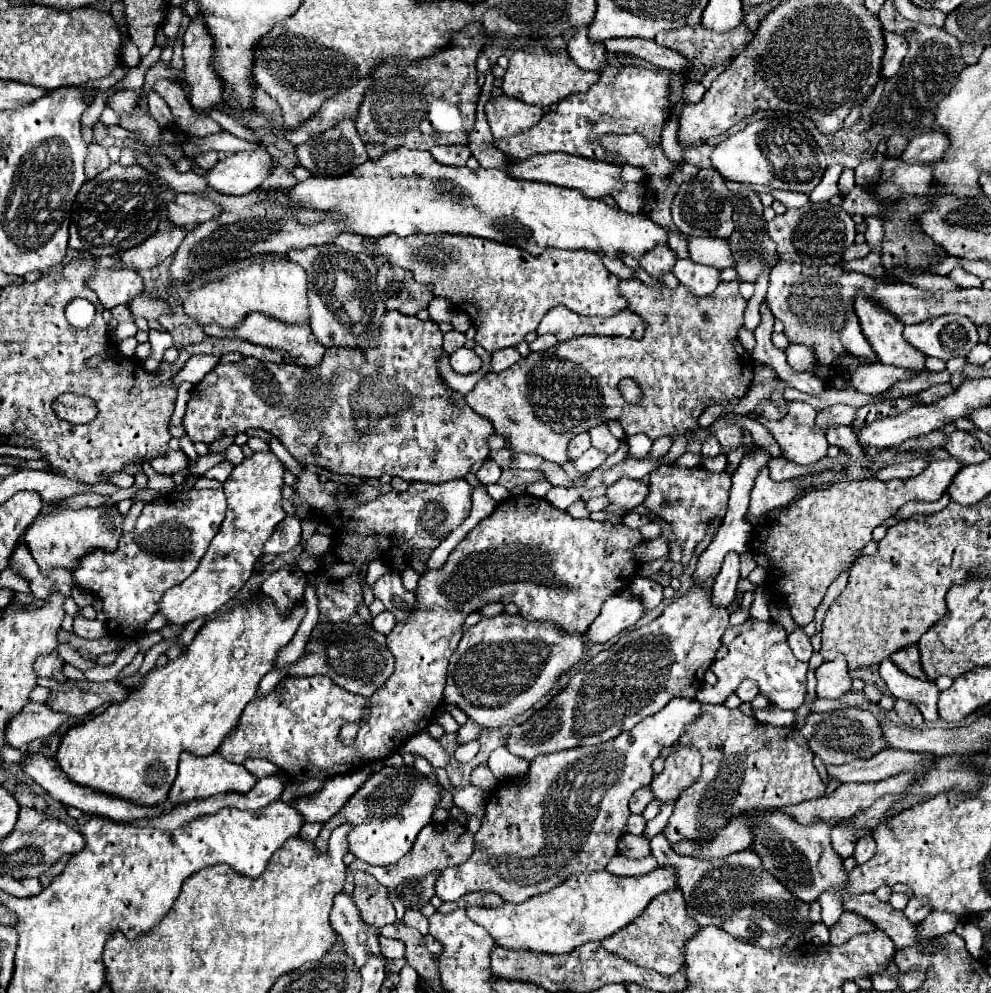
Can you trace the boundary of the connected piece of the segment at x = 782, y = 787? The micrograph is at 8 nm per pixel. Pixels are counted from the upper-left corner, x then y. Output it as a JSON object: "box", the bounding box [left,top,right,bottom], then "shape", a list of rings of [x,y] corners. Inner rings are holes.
{"box":[661,699,825,843],"shape":[[[805,699],[805,705],[797,709],[797,723],[793,727],[773,727],[763,725],[751,715],[743,715],[739,709],[729,709],[725,705],[703,705],[703,717],[679,737],[679,745],[693,745],[703,755],[703,771],[701,777],[687,789],[687,793],[681,793],[681,797],[675,803],[673,815],[669,817],[665,829],[661,831],[669,843],[681,843],[681,841],[713,841],[715,835],[719,835],[731,817],[739,815],[741,811],[749,809],[777,809],[783,805],[795,805],[807,799],[817,799],[825,795],[825,783],[819,777],[815,765],[813,765],[813,753],[805,745],[807,741],[799,733],[805,717],[809,715],[809,703],[811,699]]]}

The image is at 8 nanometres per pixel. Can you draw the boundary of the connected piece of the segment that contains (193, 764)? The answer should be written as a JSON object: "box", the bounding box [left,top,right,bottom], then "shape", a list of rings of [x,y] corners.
{"box":[169,753,257,803],"shape":[[[183,753],[179,761],[179,775],[173,783],[173,789],[169,791],[171,801],[179,803],[189,803],[193,799],[207,799],[217,793],[249,793],[257,783],[257,777],[253,777],[243,765],[235,765],[229,761],[223,761],[219,753],[211,753],[207,757],[197,757],[193,753]]]}

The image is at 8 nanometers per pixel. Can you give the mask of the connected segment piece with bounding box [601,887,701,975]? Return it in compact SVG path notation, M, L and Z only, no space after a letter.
M679 887L671 889L671 893L663 893L663 897L655 897L651 905L647 905L647 913L635 921L635 925L627 925L623 933L615 933L615 937L607 937L601 941L607 953L615 953L635 965L653 969L663 975L675 975L683 969L683 943L687 943L701 927L695 925L693 917L687 913L683 905L683 893Z

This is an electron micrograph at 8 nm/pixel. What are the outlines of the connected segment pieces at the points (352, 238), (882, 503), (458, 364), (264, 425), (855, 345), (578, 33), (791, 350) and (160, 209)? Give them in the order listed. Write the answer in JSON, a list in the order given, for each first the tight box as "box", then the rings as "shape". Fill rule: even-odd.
[{"box":[329,233,371,255],"shape":[[[339,233],[339,237],[335,241],[331,241],[329,245],[339,245],[343,249],[349,249],[349,251],[355,251],[355,253],[365,253],[365,255],[371,255],[365,247],[363,247],[363,239],[359,235],[351,235],[351,233]]]},{"box":[753,457,961,627],"shape":[[[955,457],[945,461],[933,459],[921,475],[911,479],[833,483],[831,487],[805,491],[799,495],[799,499],[783,507],[771,523],[759,525],[755,529],[753,551],[767,555],[771,563],[767,587],[775,591],[779,599],[783,599],[783,605],[789,607],[793,621],[805,627],[813,621],[827,587],[839,577],[839,573],[849,571],[851,565],[863,555],[861,551],[871,541],[871,531],[893,517],[897,509],[909,501],[941,499],[959,469],[961,463]]]},{"box":[449,347,481,375],"shape":[[[461,347],[455,353],[451,353],[449,359],[451,359],[453,371],[457,371],[461,375],[469,375],[469,373],[475,373],[475,371],[481,369],[479,355],[473,349],[467,349],[467,347]]]},{"box":[185,311,493,483],"shape":[[[387,311],[381,323],[381,333],[379,333],[379,347],[371,349],[371,351],[357,351],[357,349],[327,349],[325,359],[319,367],[315,369],[299,369],[293,363],[263,363],[259,359],[253,357],[245,357],[239,363],[217,363],[215,369],[211,373],[205,375],[205,379],[201,383],[197,383],[191,391],[191,399],[189,399],[189,409],[185,413],[185,429],[187,435],[191,437],[193,443],[201,441],[211,445],[213,441],[231,435],[235,437],[237,433],[245,433],[247,429],[263,429],[269,431],[271,435],[275,435],[283,447],[297,459],[299,465],[307,467],[307,465],[315,465],[333,473],[341,473],[341,475],[355,475],[355,477],[381,477],[383,473],[389,473],[393,477],[401,477],[405,481],[427,481],[427,483],[443,483],[443,481],[451,481],[451,479],[461,479],[469,473],[471,465],[477,461],[485,461],[489,457],[489,449],[487,449],[487,439],[493,433],[493,425],[487,417],[477,415],[465,401],[465,397],[447,387],[447,383],[441,379],[439,369],[437,369],[437,361],[443,353],[443,333],[439,329],[439,325],[431,319],[421,321],[417,317],[409,317],[409,315],[401,315],[397,311]]]},{"box":[841,311,877,359],"shape":[[[853,311],[847,315],[845,329],[841,331],[841,343],[855,357],[869,357],[869,359],[875,359],[877,357],[871,351],[871,345],[867,343],[867,339],[863,337],[861,327],[859,327],[859,321],[857,321],[857,315]]]},{"box":[567,27,609,71],"shape":[[[579,27],[575,29],[573,39],[569,41],[567,53],[571,59],[581,67],[589,71],[603,71],[603,67],[609,65],[607,55],[605,55],[605,45],[603,43],[591,43],[587,37],[587,29]]]},{"box":[785,345,817,371],"shape":[[[787,345],[785,355],[787,355],[787,363],[795,371],[813,371],[817,363],[813,349],[809,349],[807,345]]]},{"box":[69,163,177,257],"shape":[[[113,163],[109,169],[101,171],[97,177],[89,179],[75,197],[73,211],[71,211],[71,225],[69,225],[69,247],[75,251],[91,253],[93,257],[111,255],[111,253],[123,253],[139,243],[143,243],[147,237],[151,237],[161,221],[167,221],[167,205],[173,201],[177,193],[169,189],[169,185],[155,173],[149,173],[141,165],[129,165],[123,167],[119,163]]]}]

